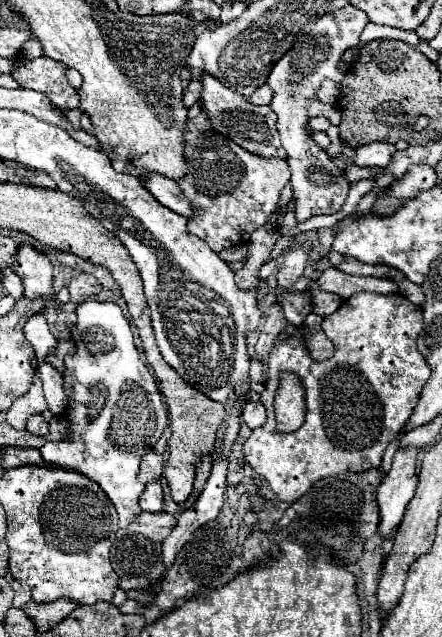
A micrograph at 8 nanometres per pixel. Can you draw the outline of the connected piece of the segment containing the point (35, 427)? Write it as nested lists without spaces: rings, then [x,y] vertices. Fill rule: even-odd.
[[[30,416],[26,420],[26,430],[34,436],[46,436],[48,434],[48,424],[44,422],[42,416]]]

